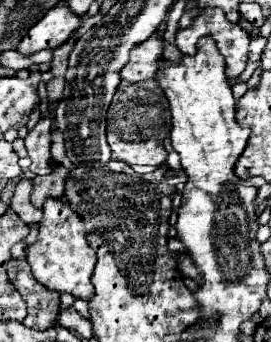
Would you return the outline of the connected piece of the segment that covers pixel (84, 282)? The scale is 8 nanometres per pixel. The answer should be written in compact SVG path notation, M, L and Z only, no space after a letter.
M50 199L44 205L44 217L40 221L40 231L36 243L26 247L26 261L40 285L50 291L70 293L76 299L90 301L94 297L94 285L90 283L96 253L86 241L84 221L72 211L72 207L62 199Z

